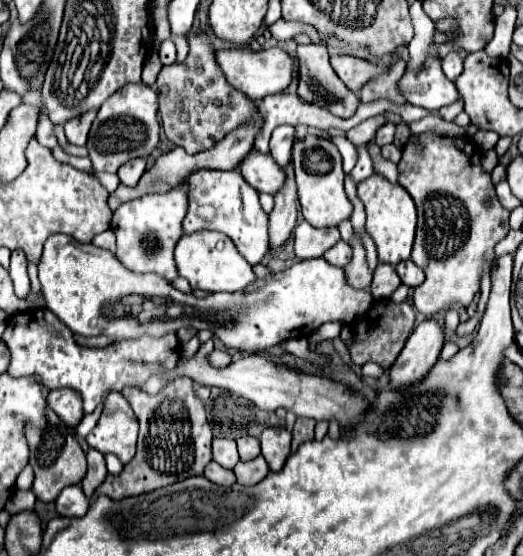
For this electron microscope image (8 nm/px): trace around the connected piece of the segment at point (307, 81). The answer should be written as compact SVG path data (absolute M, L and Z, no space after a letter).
M298 45L296 49L296 57L298 57L298 95L300 99L308 101L308 103L318 103L318 105L326 105L330 113L338 115L338 117L352 117L360 105L360 99L356 93L352 93L334 73L330 61L328 61L328 51L326 45Z

